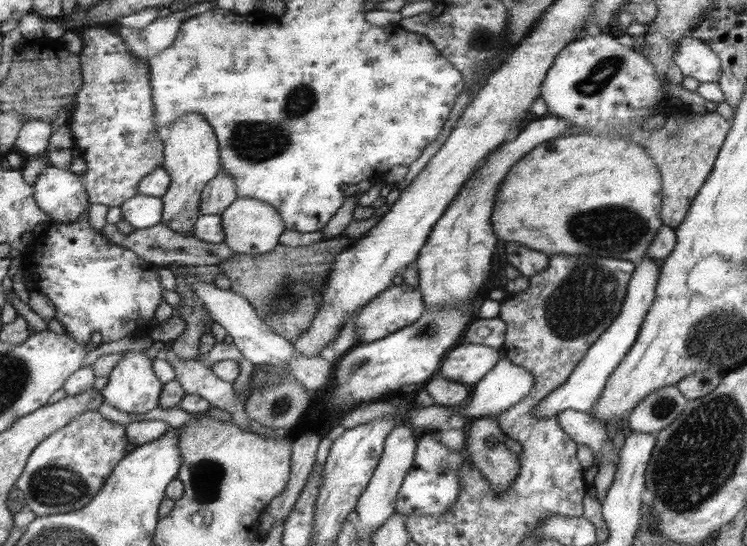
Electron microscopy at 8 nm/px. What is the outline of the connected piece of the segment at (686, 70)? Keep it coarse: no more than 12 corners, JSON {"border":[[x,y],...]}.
{"border":[[697,38],[676,42],[671,58],[682,76],[717,82],[719,57]]}

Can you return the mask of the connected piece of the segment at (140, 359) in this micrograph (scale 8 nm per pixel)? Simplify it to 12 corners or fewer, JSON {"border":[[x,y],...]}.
{"border":[[144,351],[122,353],[100,390],[127,414],[158,406],[161,382]]}

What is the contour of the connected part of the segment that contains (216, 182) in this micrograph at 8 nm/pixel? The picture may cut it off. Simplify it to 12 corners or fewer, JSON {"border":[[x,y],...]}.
{"border":[[219,172],[201,190],[200,214],[220,215],[235,199],[233,178]]}

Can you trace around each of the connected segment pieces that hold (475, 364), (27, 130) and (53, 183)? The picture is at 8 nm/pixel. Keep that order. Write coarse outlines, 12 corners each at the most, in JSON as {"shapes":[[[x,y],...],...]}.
{"shapes":[[[464,343],[437,374],[471,387],[500,359],[498,350]],[[31,119],[16,147],[28,158],[47,152],[53,128]],[[49,163],[33,186],[52,222],[89,210],[83,176]]]}

